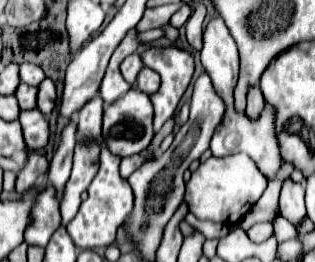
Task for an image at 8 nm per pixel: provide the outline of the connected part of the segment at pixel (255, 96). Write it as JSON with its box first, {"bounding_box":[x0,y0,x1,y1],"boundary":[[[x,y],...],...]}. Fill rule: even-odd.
{"bounding_box":[247,86,265,120],"boundary":[[[255,86],[249,90],[249,96],[247,96],[247,114],[251,120],[257,120],[257,116],[261,116],[263,112],[263,106],[265,106],[265,100],[263,100],[263,94],[261,90]]]}

